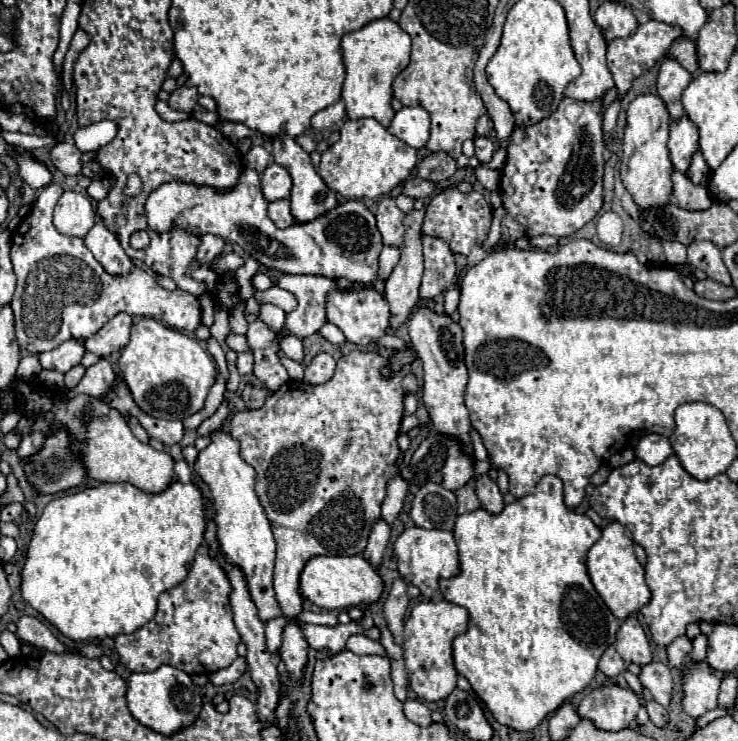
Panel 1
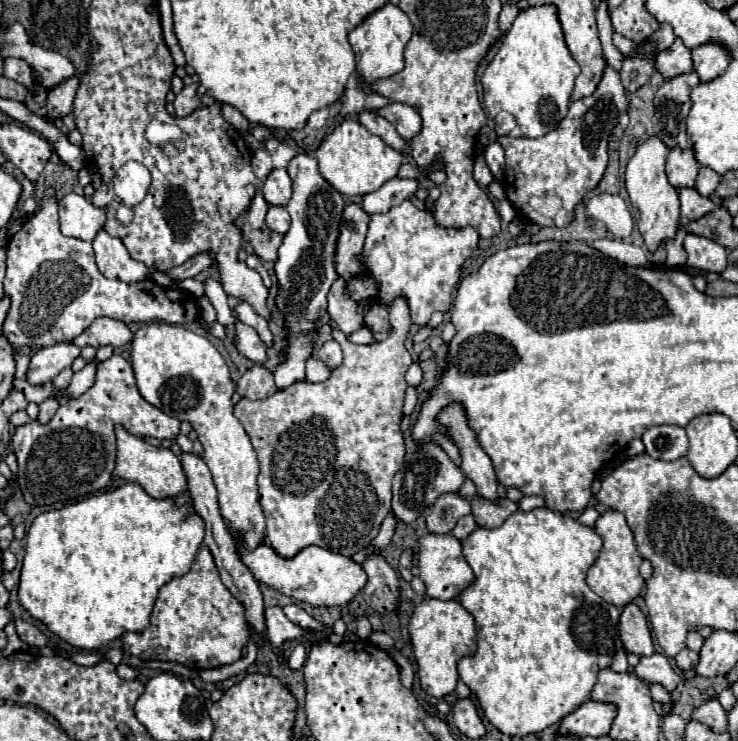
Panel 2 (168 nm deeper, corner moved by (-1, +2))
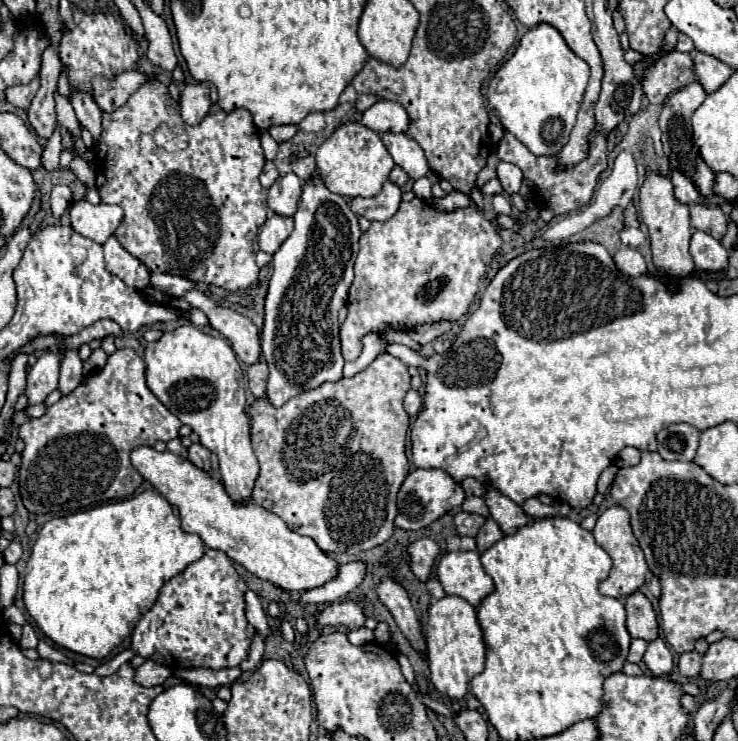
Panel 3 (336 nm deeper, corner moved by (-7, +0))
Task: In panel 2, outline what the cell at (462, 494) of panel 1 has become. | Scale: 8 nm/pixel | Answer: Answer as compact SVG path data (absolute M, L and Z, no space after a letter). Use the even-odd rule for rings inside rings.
M466 514L466 516L462 516L462 518L458 520L458 524L456 524L456 528L452 530L452 534L454 534L458 540L464 540L474 528L476 528L474 516L472 516L472 514Z

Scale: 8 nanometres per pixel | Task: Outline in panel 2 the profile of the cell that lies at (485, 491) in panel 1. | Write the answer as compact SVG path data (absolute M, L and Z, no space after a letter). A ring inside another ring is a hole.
M478 494L472 498L472 514L476 518L476 524L486 526L486 528L502 526L502 522L510 514L514 514L516 510L518 510L518 506L508 498L488 500L488 498L482 498Z

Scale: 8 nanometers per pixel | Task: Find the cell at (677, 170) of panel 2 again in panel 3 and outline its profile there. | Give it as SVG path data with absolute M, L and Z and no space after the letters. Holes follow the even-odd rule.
M674 170L670 180L672 180L672 184L674 184L674 196L676 196L676 200L678 200L678 202L692 206L692 204L696 204L696 202L700 200L698 190L696 190L696 188L694 188L694 184L690 182L690 178L686 178L682 172Z

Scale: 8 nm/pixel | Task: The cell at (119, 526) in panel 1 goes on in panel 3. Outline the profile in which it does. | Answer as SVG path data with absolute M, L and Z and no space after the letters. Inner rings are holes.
M144 490L138 496L130 496L126 500L114 500L114 502L106 502L102 506L96 506L92 510L84 510L84 512L76 512L64 518L52 518L50 522L44 524L44 528L38 532L38 540L32 548L32 554L28 558L28 568L26 568L26 576L24 576L24 606L28 610L28 614L32 616L32 620L36 622L36 626L50 638L54 640L58 646L68 648L70 652L88 656L88 658L96 658L96 660L104 660L108 658L126 636L132 634L130 628L134 628L138 624L138 620L142 618L144 612L148 612L152 608L152 604L158 598L158 590L164 586L164 582L168 582L170 578L174 578L176 574L184 572L184 568L196 560L200 560L204 554L204 542L200 540L200 536L196 534L186 534L180 528L180 518L174 516L172 506L168 504L168 500L164 496L160 496L156 490Z

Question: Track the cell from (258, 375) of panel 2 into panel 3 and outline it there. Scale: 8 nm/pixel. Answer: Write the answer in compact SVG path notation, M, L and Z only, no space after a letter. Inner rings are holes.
M264 360L252 364L248 368L248 388L256 398L266 396L266 380L268 380L268 366Z

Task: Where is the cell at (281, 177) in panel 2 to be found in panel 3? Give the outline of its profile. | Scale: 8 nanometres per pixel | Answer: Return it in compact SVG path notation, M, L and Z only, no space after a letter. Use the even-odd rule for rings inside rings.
M296 174L278 178L268 190L268 206L280 216L294 216L302 194L302 182Z

